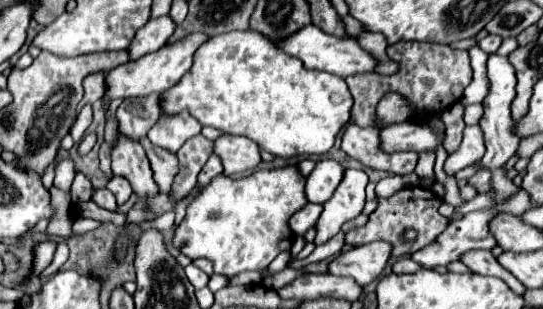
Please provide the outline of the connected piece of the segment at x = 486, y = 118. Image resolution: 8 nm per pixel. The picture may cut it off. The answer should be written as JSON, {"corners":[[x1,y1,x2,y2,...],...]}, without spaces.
{"corners":[[497,53,489,55,487,59,487,81,489,81,489,93,483,101,483,117,479,121,479,127,483,131,483,137,485,137,485,155,483,155,483,165,489,167,489,171,493,173,493,181,491,181,491,187,497,191,497,203,501,203,503,199,507,199,509,195,513,195,517,191,517,187,513,185,513,181,509,181,505,177,505,171,501,169,503,163,515,155,519,143,521,143,521,137,517,137,517,133,513,133,513,125,515,121,511,119,511,111,509,111,509,105,515,97,515,69,513,65,507,61,507,57,501,57]]}

